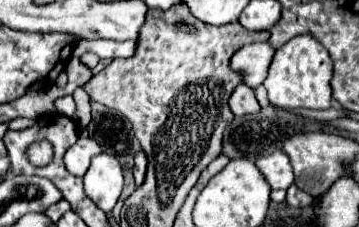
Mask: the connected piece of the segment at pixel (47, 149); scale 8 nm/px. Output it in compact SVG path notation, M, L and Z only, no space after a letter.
M36 141L28 147L26 151L26 157L28 161L34 165L34 167L44 167L48 163L52 163L52 157L54 157L54 149L48 141Z

